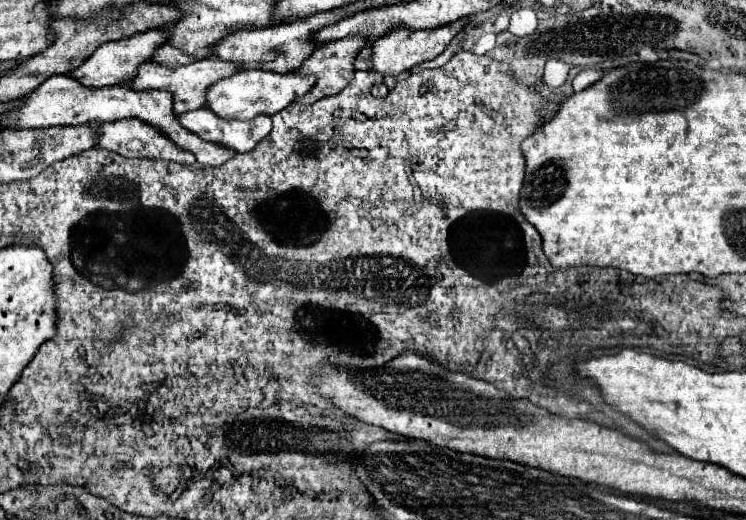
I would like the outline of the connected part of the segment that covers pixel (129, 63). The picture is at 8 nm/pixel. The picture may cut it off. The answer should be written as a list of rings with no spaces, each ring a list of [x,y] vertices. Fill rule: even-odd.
[[[149,29],[145,33],[137,33],[133,37],[127,39],[119,39],[119,41],[109,41],[105,45],[101,45],[89,59],[83,61],[83,65],[79,65],[77,69],[69,71],[67,75],[73,77],[75,81],[79,81],[85,87],[107,87],[107,85],[119,85],[127,79],[131,79],[137,71],[137,67],[143,61],[149,61],[155,47],[159,43],[163,43],[167,39],[167,35],[163,35],[161,29]]]

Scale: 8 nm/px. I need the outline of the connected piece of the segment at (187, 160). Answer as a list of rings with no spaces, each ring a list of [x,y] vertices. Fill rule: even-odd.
[[[135,119],[119,123],[103,123],[97,129],[95,147],[115,151],[123,157],[147,157],[147,159],[165,159],[181,165],[193,165],[195,157],[189,151],[183,151],[171,143],[159,129],[147,127]]]

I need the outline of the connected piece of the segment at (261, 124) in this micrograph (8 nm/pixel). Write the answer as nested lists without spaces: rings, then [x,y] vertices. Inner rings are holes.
[[[207,107],[179,115],[179,123],[203,141],[229,147],[237,153],[249,153],[271,133],[271,117],[259,115],[251,121],[227,121],[215,117]]]

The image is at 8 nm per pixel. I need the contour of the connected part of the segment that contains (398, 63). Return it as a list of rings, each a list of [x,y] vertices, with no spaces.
[[[459,19],[447,27],[437,27],[431,31],[391,31],[391,35],[385,35],[383,39],[377,39],[377,43],[371,45],[373,53],[369,57],[371,71],[381,77],[397,77],[403,71],[409,71],[415,65],[421,65],[423,61],[435,59],[439,53],[445,51],[449,41],[461,31],[461,27],[467,23],[467,19]]]

